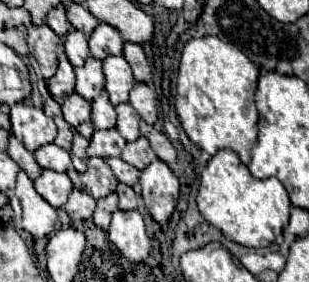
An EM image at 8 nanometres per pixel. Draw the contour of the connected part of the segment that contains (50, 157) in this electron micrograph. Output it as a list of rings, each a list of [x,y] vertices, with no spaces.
[[[54,143],[36,149],[34,151],[34,159],[38,161],[38,165],[42,169],[52,169],[52,171],[60,171],[60,173],[64,173],[68,167],[72,167],[70,153],[64,151],[64,149],[60,149]]]

